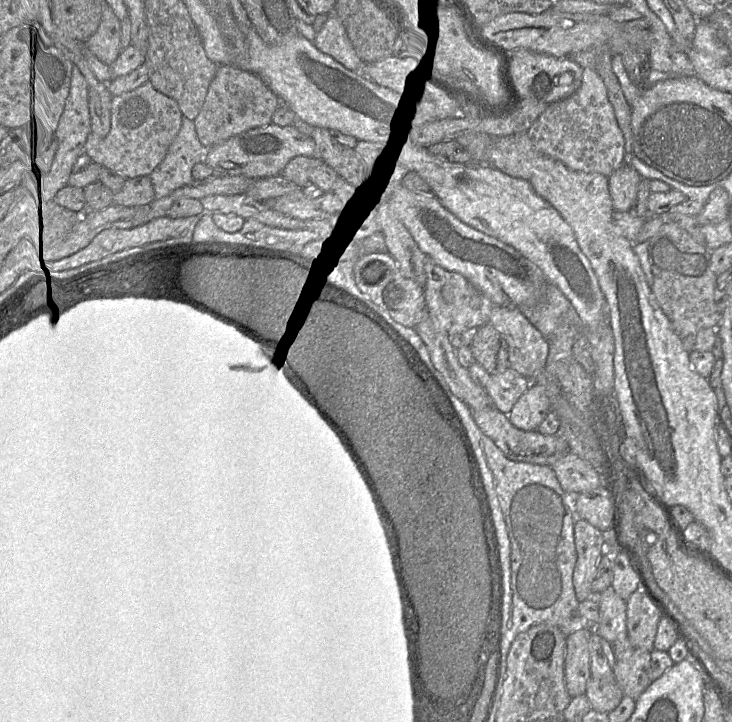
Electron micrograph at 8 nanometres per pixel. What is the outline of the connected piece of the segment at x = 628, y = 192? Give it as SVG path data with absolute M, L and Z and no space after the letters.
M626 162L608 177L614 210L621 212L631 210L636 201L641 179L636 169Z

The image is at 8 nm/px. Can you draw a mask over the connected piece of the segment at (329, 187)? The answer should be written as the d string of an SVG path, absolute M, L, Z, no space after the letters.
M304 156L290 160L280 175L300 188L311 186L323 192L334 191L337 179L337 173L320 159Z

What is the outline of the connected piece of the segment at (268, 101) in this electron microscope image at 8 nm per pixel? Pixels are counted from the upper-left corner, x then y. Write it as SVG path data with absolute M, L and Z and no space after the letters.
M219 65L205 102L194 119L197 136L204 146L211 146L253 128L266 126L280 104L287 106L257 74L232 65Z

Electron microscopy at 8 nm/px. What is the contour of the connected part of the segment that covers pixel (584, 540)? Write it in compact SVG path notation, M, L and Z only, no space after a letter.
M576 519L574 538L577 562L573 573L573 584L577 599L581 602L599 594L592 594L591 586L597 566L603 556L603 532L585 519Z

